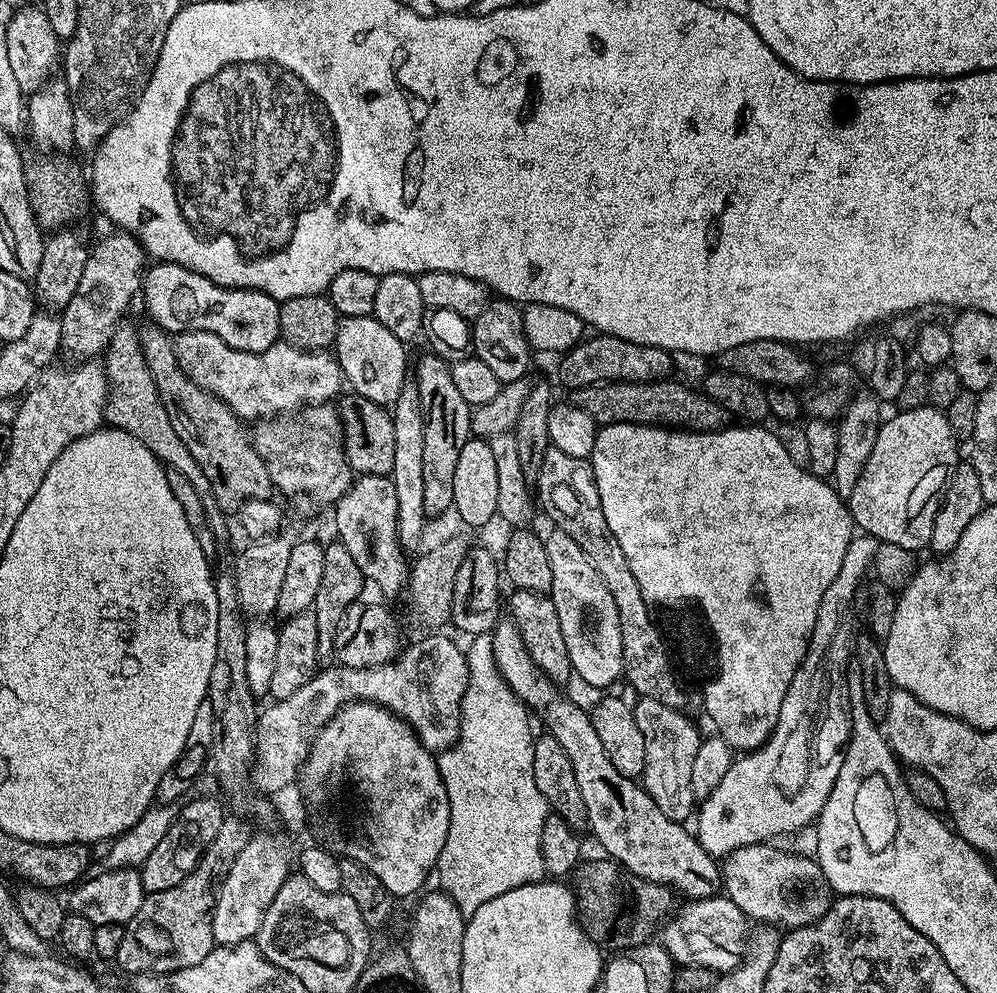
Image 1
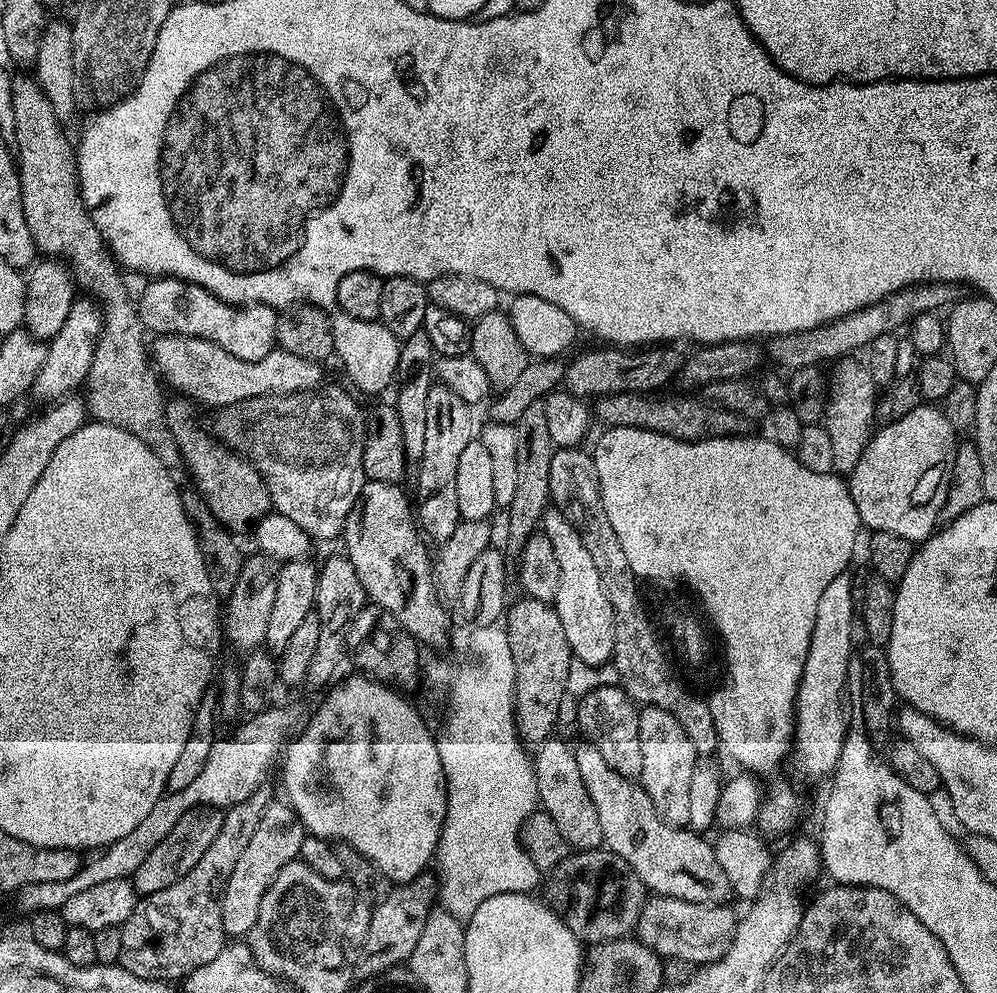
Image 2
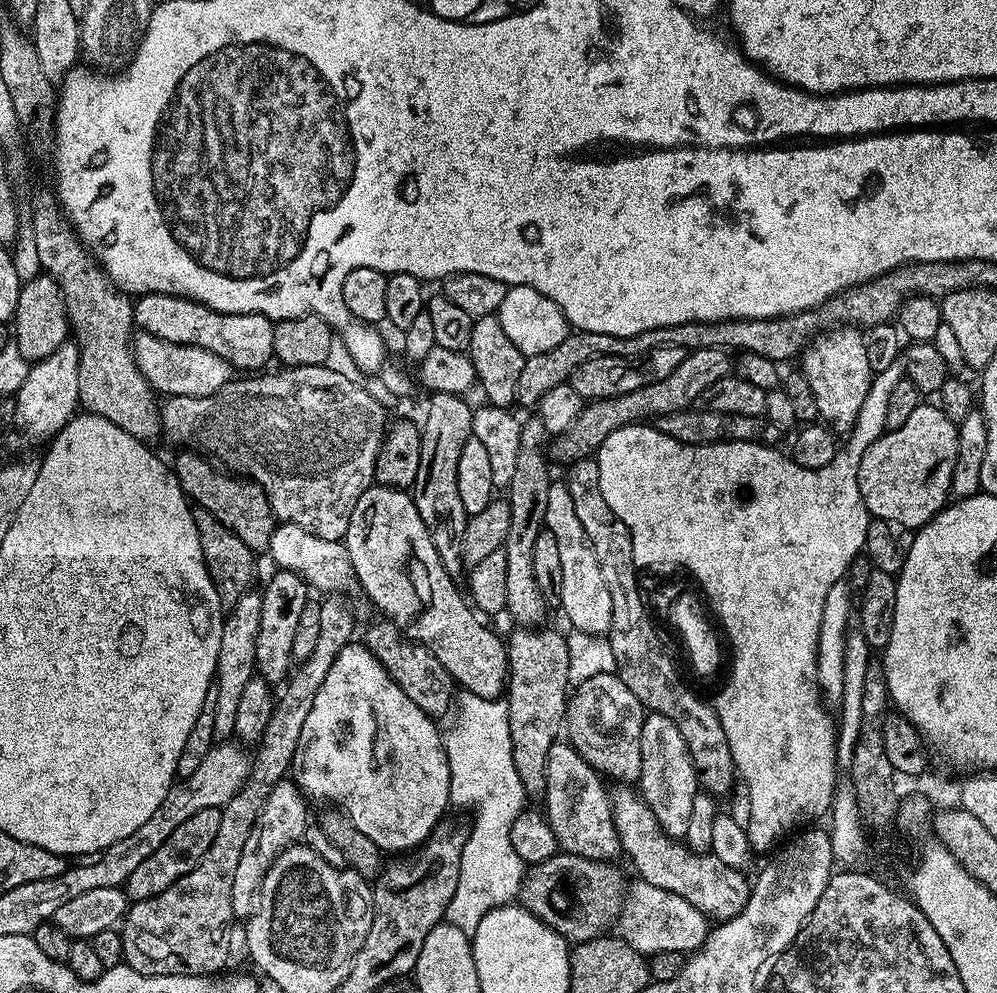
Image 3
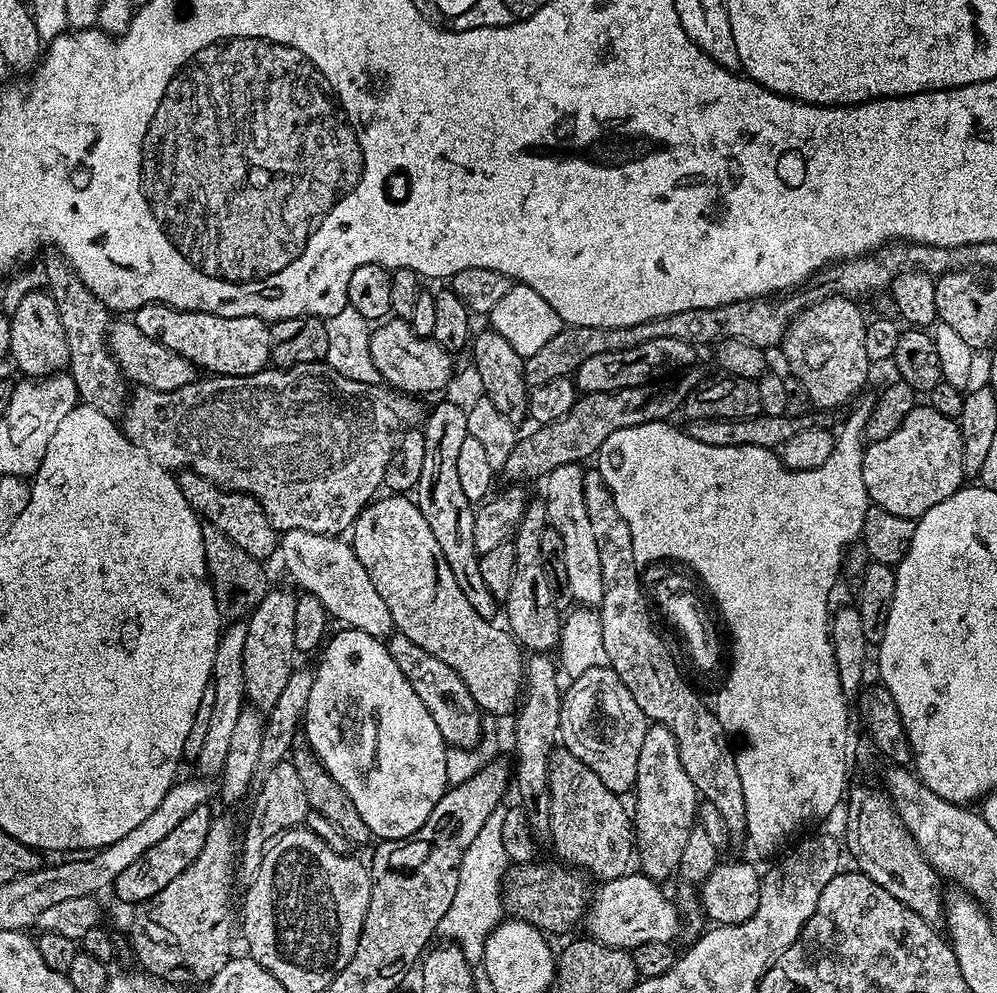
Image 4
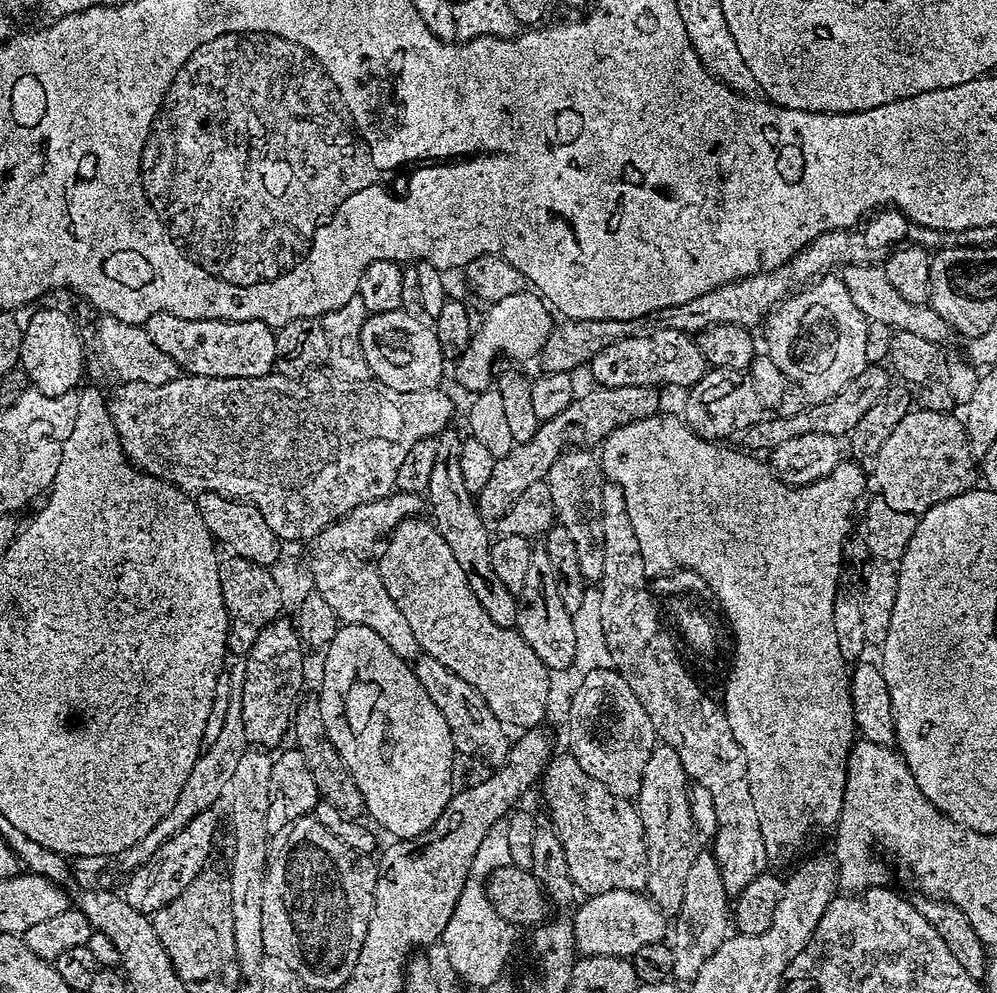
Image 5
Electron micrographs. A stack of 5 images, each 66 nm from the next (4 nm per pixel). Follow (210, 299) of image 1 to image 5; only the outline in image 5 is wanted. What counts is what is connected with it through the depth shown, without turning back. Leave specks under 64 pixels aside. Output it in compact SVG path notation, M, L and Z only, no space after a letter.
M155 312L142 325L150 342L158 346L189 376L210 378L262 378L275 369L273 325L257 320L187 320L169 312Z

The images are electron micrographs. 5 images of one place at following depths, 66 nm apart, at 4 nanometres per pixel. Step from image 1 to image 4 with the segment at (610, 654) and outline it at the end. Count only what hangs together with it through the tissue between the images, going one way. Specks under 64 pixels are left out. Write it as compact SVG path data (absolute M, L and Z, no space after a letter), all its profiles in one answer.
M580 464L558 466L543 477L542 499L549 525L562 534L563 553L566 554L566 576L570 578L570 594L580 606L598 606L602 602L602 562L598 558L598 542L590 526L590 510L584 493L585 469Z

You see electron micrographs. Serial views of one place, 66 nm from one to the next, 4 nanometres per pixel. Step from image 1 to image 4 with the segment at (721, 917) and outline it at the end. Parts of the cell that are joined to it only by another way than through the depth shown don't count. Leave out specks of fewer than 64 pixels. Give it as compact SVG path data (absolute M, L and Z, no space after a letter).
M629 874L619 876L613 880L603 881L599 885L600 889L595 889L585 912L582 921L583 927L588 927L587 935L600 944L605 944L611 948L634 949L642 946L646 942L672 942L675 941L677 932L682 928L682 917L680 909L675 903L668 901L668 896L663 892L661 885L643 874Z

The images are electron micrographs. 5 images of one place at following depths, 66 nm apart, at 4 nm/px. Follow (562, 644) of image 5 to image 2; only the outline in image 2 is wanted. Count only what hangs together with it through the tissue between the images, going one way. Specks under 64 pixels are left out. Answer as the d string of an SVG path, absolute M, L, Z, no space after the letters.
M543 400L534 402L526 410L522 410L522 418L516 423L518 434L518 483L514 502L506 510L508 516L508 548L512 554L519 554L522 546L541 527L544 511L549 508L552 495L550 494L550 458L554 451L554 445L550 438L550 430L546 427L546 406Z

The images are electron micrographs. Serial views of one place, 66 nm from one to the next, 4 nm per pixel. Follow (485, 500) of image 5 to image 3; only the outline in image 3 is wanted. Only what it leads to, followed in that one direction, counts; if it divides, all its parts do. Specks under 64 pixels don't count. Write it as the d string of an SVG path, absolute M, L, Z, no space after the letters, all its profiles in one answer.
M694 348L683 358L682 366L674 370L674 374L666 374L658 382L642 385L638 390L630 390L611 400L593 400L585 403L584 409L570 422L570 426L562 434L551 437L550 456L561 466L573 464L575 460L586 460L595 457L596 451L614 434L614 430L625 428L631 424L652 422L661 416L669 416L684 408L691 408L703 397L704 391L714 382L733 375L734 356L726 348Z

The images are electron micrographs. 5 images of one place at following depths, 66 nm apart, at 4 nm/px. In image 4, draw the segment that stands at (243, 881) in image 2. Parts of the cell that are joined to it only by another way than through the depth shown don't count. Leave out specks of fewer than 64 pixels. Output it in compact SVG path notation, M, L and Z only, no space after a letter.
M290 762L273 764L267 769L264 781L260 784L260 793L256 796L256 805L252 808L252 821L248 829L242 832L242 849L238 856L238 868L250 878L258 870L269 843L281 832L303 825L308 819L309 806L306 790L302 786L302 778L298 778L298 770Z

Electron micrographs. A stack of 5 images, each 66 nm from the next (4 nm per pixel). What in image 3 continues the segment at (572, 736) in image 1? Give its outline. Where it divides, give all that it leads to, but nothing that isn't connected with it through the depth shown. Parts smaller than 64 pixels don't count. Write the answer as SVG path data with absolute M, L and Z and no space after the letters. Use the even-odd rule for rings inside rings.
M628 786L617 789L617 792L611 793L612 817L623 855L628 855L636 867L635 875L650 882L650 886L658 886L662 890L670 890L670 894L686 898L686 902L695 904L698 910L702 910L713 921L723 922L737 916L748 901L749 877L747 880L741 869L724 865L714 855L704 854L698 859L697 853L687 844L668 836L660 829L658 820L654 818L643 796ZM696 860L700 861L696 864Z

